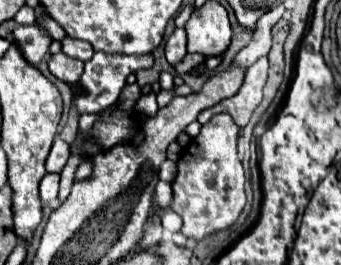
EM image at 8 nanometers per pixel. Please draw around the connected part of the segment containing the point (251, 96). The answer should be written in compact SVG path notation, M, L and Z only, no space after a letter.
M265 56L259 58L253 66L247 68L247 76L245 76L245 82L243 82L241 90L239 90L235 96L231 96L231 98L223 100L223 102L219 102L219 104L203 110L203 112L199 114L199 118L197 118L197 122L199 122L199 124L205 124L205 122L209 122L209 118L213 118L215 114L227 112L227 114L233 116L235 124L237 124L239 128L243 128L243 126L249 122L253 110L261 104L263 86L265 86L265 80L267 80L267 68L269 68L267 58L265 58Z

